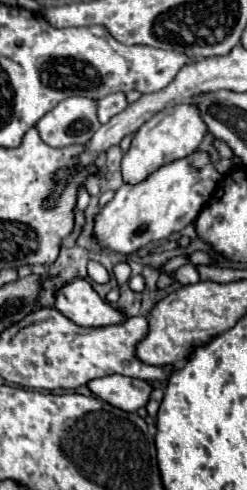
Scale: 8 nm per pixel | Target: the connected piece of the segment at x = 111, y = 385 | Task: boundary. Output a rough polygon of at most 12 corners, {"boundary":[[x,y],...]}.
{"boundary":[[121,374],[93,378],[87,388],[125,412],[145,406],[151,384]]}

